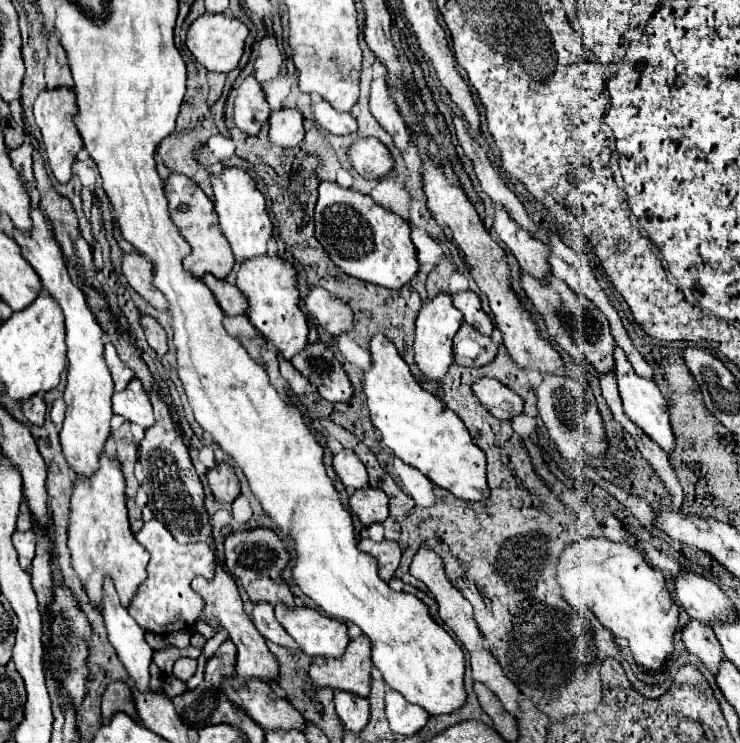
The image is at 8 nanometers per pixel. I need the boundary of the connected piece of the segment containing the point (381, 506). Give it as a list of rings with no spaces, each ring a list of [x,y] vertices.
[[[361,488],[351,496],[351,510],[359,516],[363,526],[371,526],[375,522],[385,522],[389,516],[389,498],[383,490]]]

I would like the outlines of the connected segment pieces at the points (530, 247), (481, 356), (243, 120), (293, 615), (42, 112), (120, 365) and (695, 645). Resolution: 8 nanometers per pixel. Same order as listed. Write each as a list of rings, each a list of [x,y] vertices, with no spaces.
[[[495,204],[493,230],[497,232],[499,240],[513,252],[521,270],[529,272],[535,278],[545,278],[549,274],[549,264],[547,264],[549,246],[543,244],[533,234],[529,234],[529,230],[517,226],[517,222],[511,218],[505,206]]]
[[[463,324],[453,338],[453,356],[461,366],[485,366],[497,356],[499,344],[491,336],[483,336]]]
[[[249,76],[237,90],[233,122],[245,134],[257,134],[269,118],[269,106],[259,82]]]
[[[277,604],[275,618],[285,628],[285,632],[295,638],[297,646],[311,658],[341,658],[347,648],[347,626],[319,614],[313,608],[285,608]]]
[[[67,88],[45,90],[37,96],[33,112],[35,112],[35,122],[37,122],[37,126],[43,134],[43,144],[45,144],[45,152],[47,152],[47,158],[49,158],[51,172],[61,184],[67,184],[69,178],[71,178],[71,166],[73,166],[79,150],[83,150],[81,134],[79,134],[79,130],[73,122],[75,114],[77,114],[75,96]]]
[[[105,344],[105,360],[107,360],[107,366],[111,370],[111,376],[113,376],[113,382],[115,382],[115,392],[121,392],[125,390],[125,386],[133,380],[133,370],[119,358],[117,350],[113,344]]]
[[[689,618],[689,624],[681,628],[681,636],[687,652],[701,658],[703,664],[715,674],[719,668],[719,662],[723,660],[723,650],[713,630],[703,622],[695,622],[695,618]]]

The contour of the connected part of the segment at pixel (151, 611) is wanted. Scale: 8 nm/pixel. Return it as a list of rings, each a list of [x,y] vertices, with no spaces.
[[[155,518],[145,522],[135,538],[151,554],[151,560],[147,564],[147,580],[137,588],[129,604],[129,614],[145,632],[153,632],[159,636],[167,636],[171,632],[193,626],[201,616],[203,598],[195,594],[189,584],[197,574],[205,578],[211,578],[215,574],[213,550],[201,542],[177,544],[171,532]]]

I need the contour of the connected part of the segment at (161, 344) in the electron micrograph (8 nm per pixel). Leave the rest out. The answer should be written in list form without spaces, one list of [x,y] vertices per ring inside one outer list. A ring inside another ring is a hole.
[[[141,316],[141,326],[145,330],[145,338],[147,338],[149,346],[157,352],[157,356],[163,356],[167,352],[167,334],[165,334],[165,330],[151,316]]]

